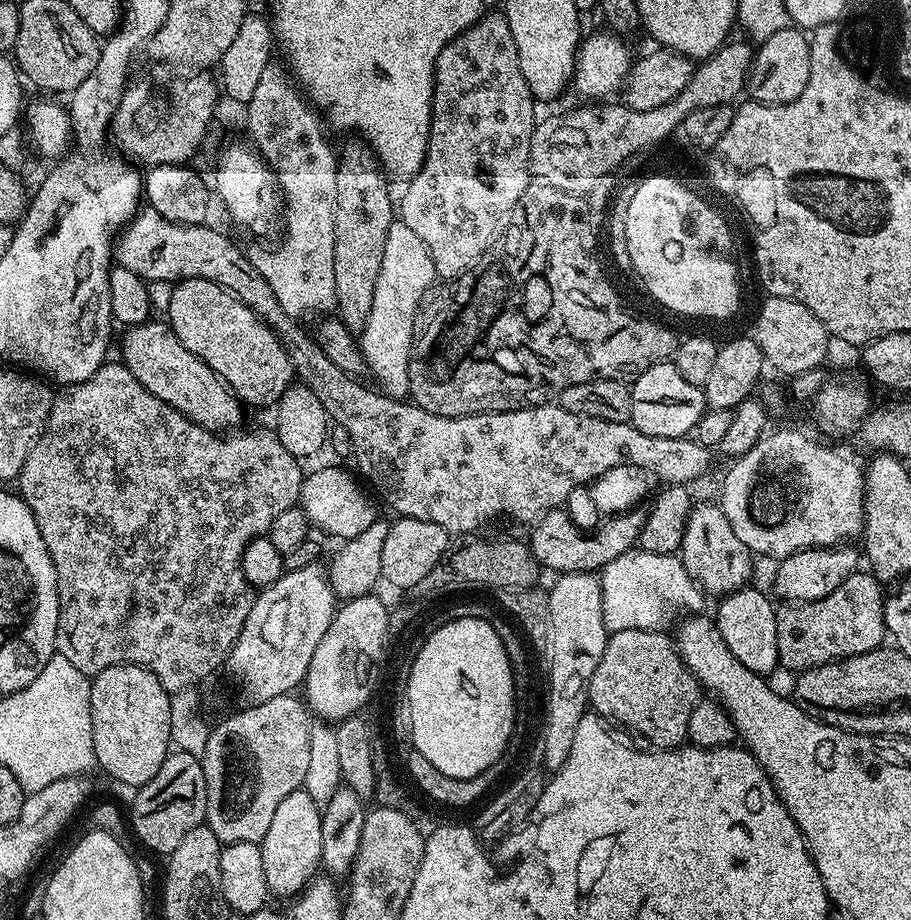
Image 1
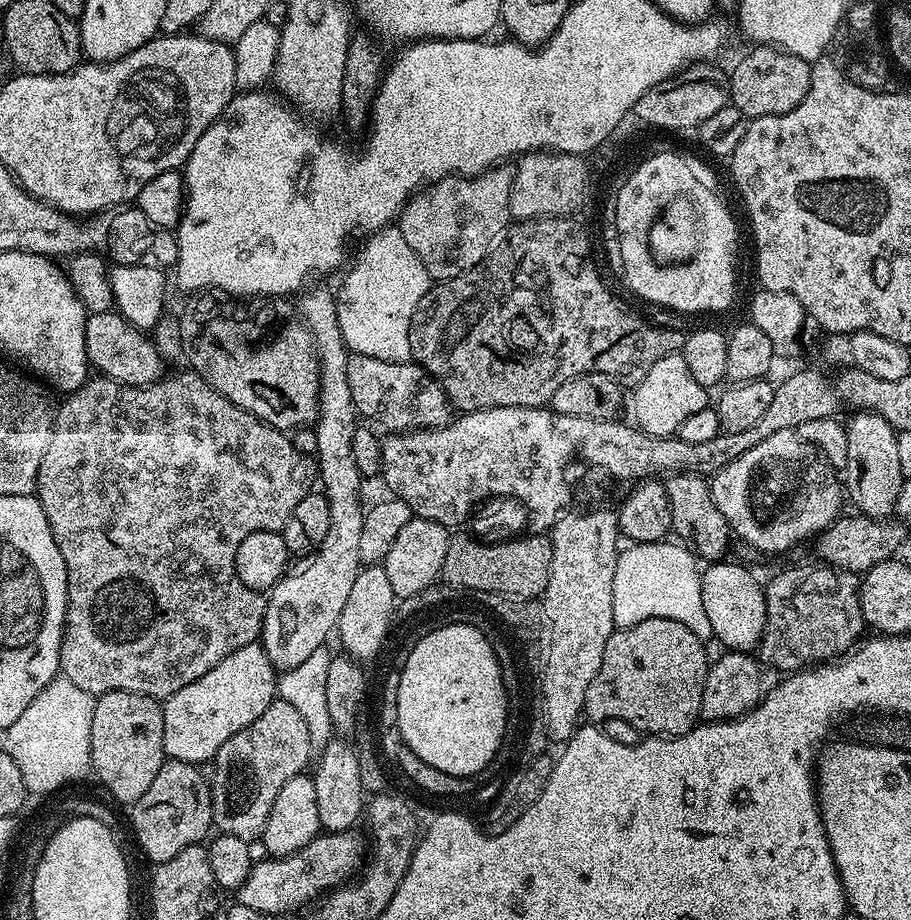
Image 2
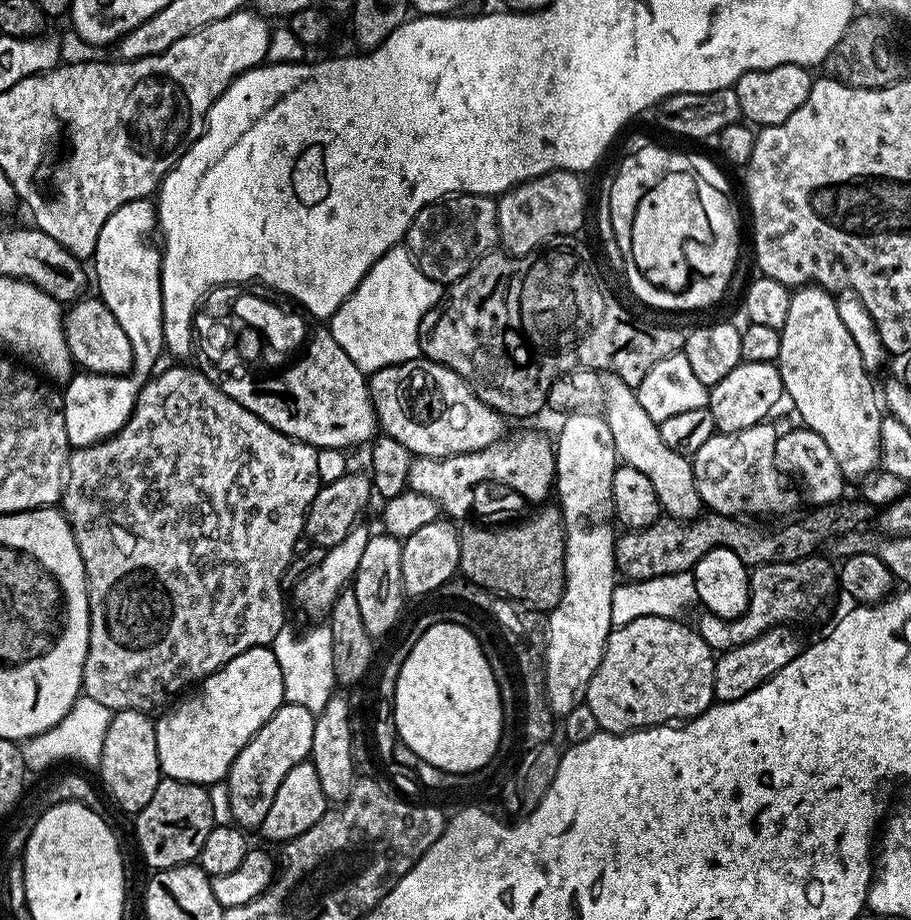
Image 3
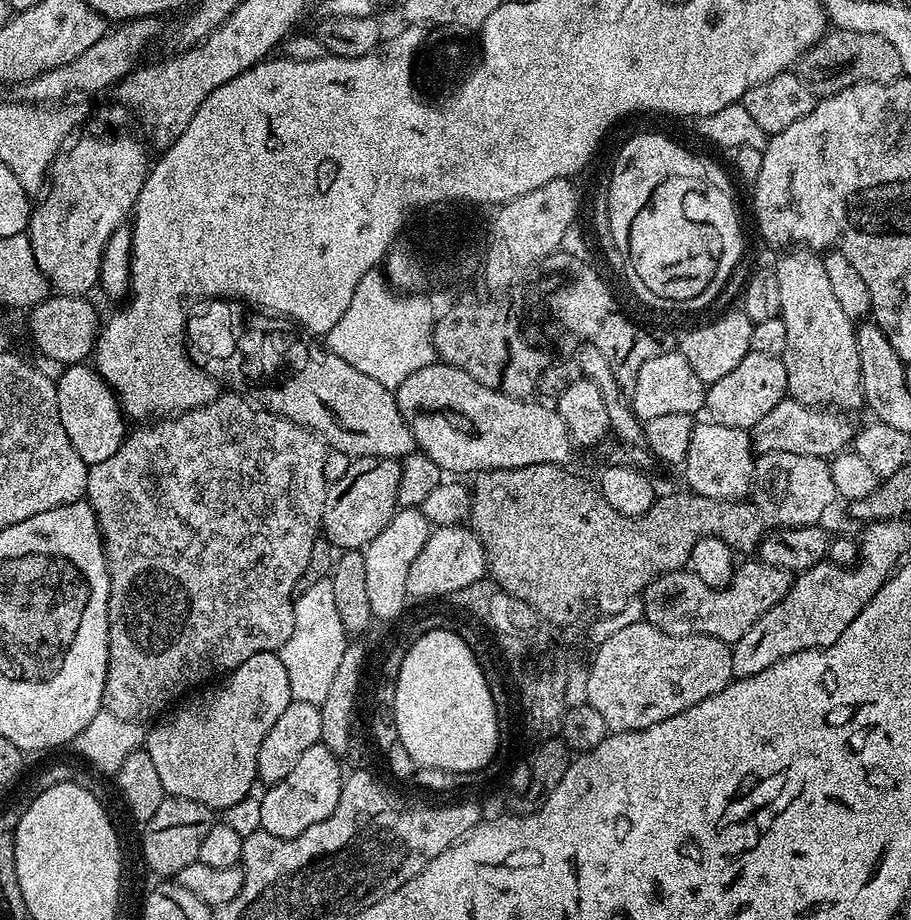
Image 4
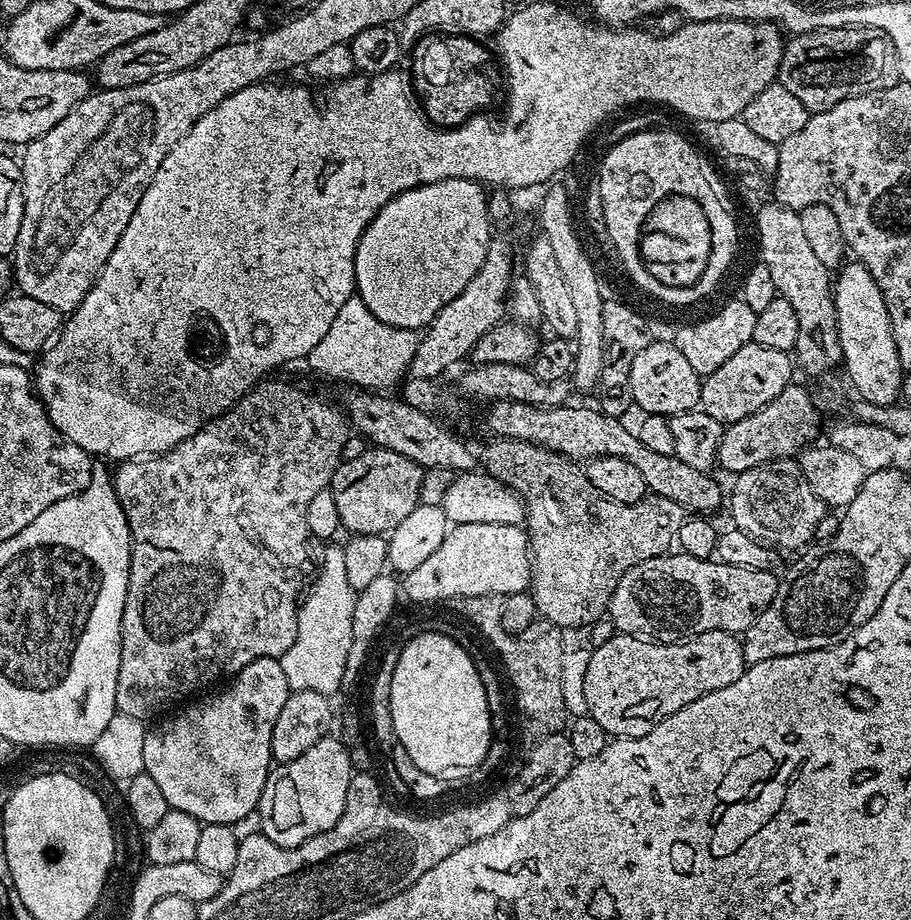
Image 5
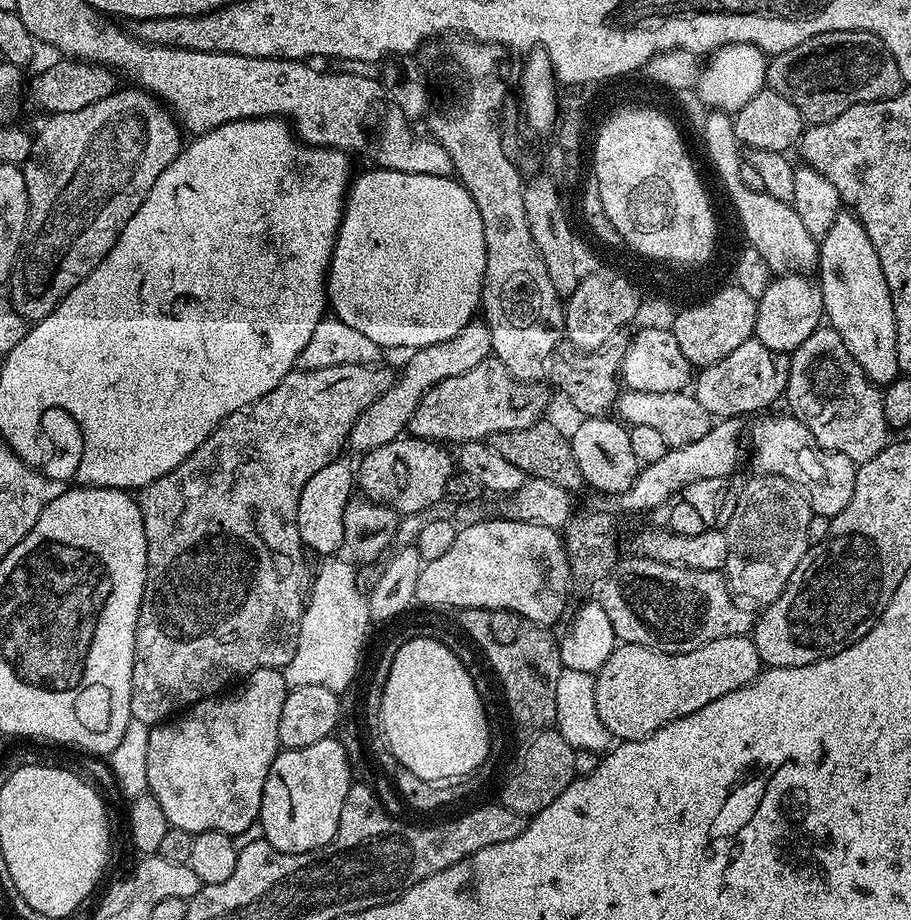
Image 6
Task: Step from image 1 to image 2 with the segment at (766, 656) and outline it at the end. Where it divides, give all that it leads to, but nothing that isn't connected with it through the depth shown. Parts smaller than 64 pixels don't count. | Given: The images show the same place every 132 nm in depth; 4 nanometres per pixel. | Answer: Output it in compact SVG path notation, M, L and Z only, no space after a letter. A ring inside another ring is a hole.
M712 562L702 572L702 607L706 610L706 619L710 621L712 635L718 641L721 640L725 649L733 652L751 653L759 649L760 639L766 626L766 598L764 588L750 573L745 565L740 562L736 564L724 564L725 562Z

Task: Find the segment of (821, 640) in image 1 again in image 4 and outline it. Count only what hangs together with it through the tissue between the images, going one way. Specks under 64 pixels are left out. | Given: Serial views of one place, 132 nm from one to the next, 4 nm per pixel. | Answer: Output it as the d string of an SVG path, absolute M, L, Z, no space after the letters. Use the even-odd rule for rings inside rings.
M756 558L745 560L748 561L741 568L739 565L733 571L732 580L725 588L714 589L706 586L706 582L702 582L702 578L698 578L691 570L656 577L648 583L648 587L642 593L643 619L671 636L709 636L718 638L730 646L735 644L738 638L742 638L742 634L746 634L746 630L750 630L750 626L754 626L754 622L758 622L758 618L762 618L762 614L769 612L788 593L794 579L793 573L778 566L761 564Z

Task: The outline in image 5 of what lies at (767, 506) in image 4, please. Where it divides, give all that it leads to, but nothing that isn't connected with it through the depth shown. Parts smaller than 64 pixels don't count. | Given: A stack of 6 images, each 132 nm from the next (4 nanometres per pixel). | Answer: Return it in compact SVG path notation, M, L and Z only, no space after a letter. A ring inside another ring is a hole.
M795 459L771 460L739 473L733 480L736 481L732 492L730 488L731 523L738 530L777 550L803 549L815 537L818 522L826 514L826 505L810 490L810 482L806 482Z

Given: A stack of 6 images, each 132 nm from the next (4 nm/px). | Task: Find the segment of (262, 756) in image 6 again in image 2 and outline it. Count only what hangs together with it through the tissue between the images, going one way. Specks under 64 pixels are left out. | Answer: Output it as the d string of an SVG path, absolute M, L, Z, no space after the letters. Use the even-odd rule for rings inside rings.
M259 643L234 650L230 658L222 658L214 670L206 670L198 682L182 686L182 690L163 701L164 754L169 760L181 760L197 766L215 761L226 738L234 738L238 730L246 730L277 699L278 669L270 662Z

